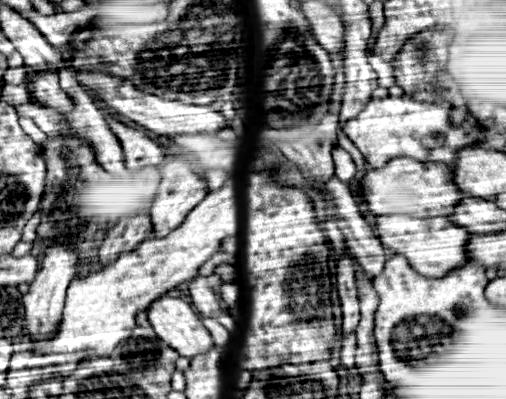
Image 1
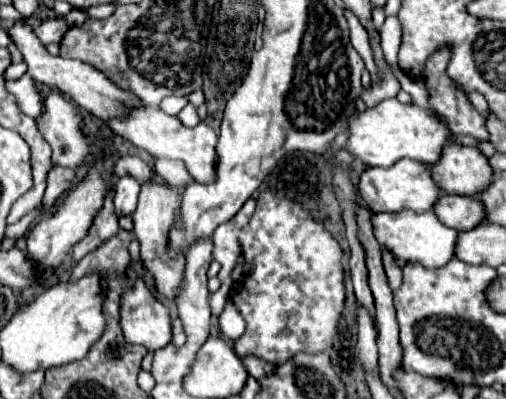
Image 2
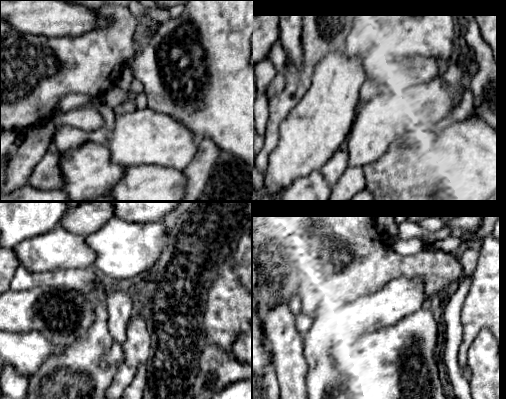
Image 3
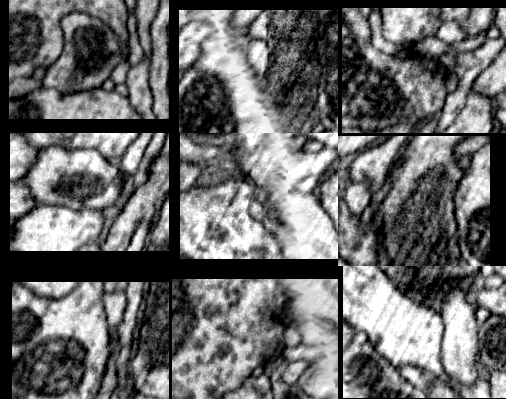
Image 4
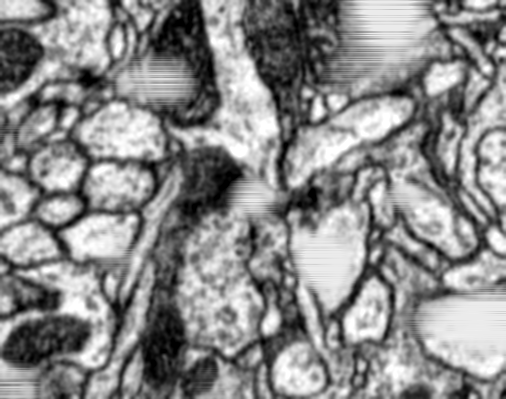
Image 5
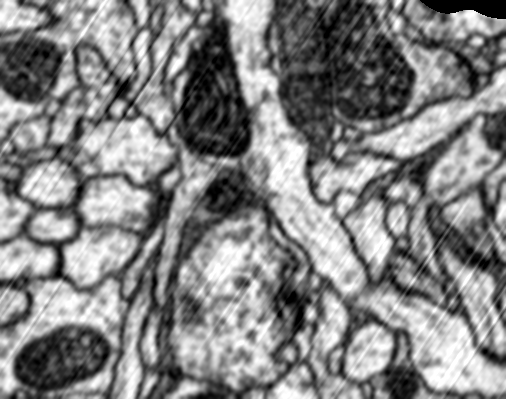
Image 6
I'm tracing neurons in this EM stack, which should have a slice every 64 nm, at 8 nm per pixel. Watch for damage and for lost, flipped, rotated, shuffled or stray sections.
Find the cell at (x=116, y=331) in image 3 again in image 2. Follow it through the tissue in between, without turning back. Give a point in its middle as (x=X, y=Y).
(x=389, y=263)

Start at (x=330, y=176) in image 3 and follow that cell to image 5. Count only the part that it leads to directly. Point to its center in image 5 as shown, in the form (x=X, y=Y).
(x=333, y=334)

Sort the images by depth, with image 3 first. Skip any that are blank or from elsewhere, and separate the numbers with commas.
3, 5, 2, 6, 1, 4

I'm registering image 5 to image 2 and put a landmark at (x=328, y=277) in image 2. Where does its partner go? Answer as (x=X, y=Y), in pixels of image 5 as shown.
(x=177, y=277)

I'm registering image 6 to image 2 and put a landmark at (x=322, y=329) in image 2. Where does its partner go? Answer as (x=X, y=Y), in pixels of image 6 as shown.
(x=197, y=350)

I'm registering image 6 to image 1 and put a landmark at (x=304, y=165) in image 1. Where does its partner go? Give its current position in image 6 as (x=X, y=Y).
(x=198, y=187)

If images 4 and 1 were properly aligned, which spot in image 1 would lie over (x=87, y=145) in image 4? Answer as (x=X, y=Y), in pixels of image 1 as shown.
(x=411, y=154)

